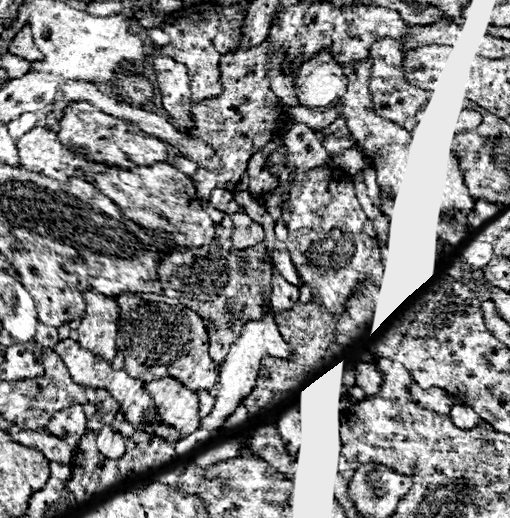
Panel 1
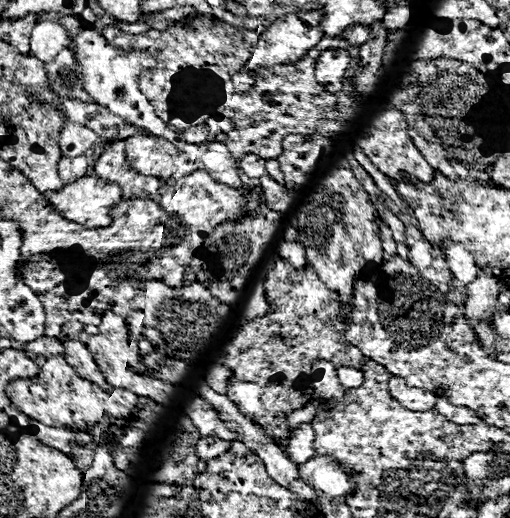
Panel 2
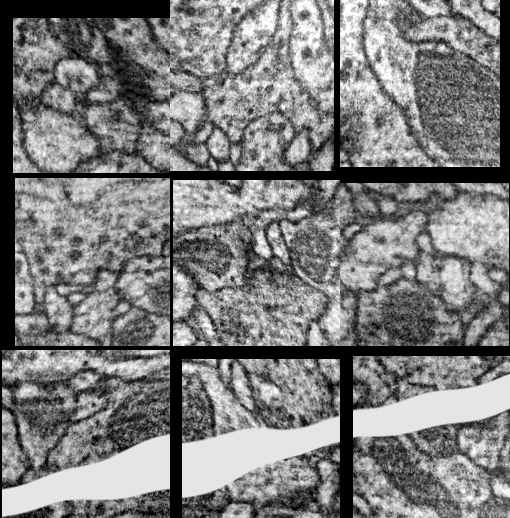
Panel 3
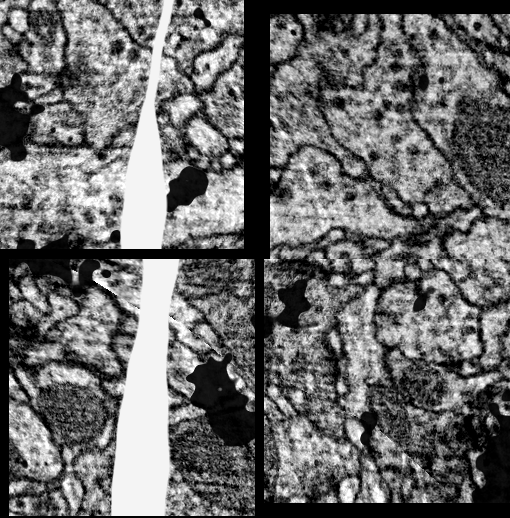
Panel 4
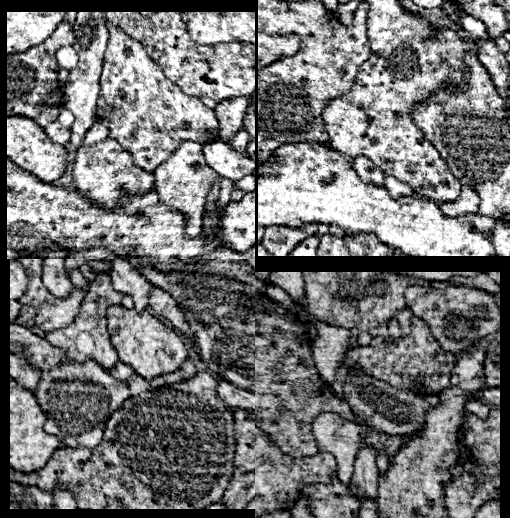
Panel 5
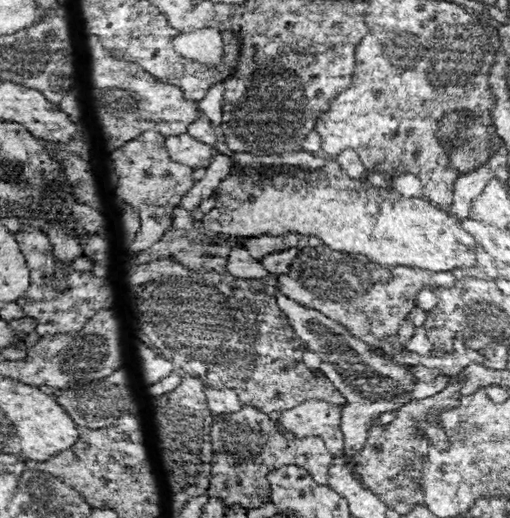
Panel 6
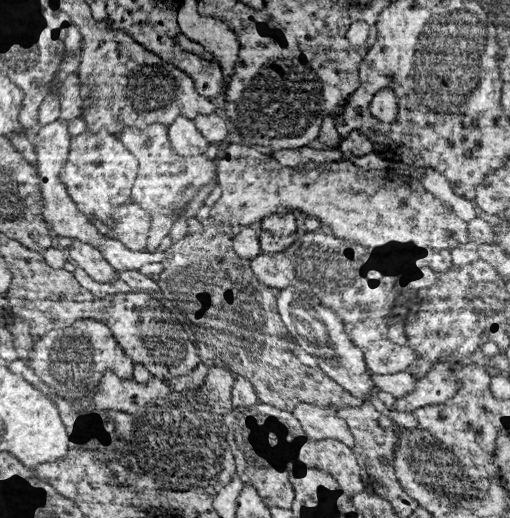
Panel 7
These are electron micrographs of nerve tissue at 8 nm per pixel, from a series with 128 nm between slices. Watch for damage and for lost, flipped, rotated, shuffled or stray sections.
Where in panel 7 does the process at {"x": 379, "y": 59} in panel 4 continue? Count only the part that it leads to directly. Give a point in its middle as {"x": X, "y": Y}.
{"x": 440, "y": 54}

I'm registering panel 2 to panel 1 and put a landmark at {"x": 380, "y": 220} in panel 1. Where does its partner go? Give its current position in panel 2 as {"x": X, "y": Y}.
{"x": 371, "y": 177}

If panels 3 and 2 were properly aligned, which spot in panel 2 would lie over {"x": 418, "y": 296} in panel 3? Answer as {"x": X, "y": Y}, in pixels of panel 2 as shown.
{"x": 417, "y": 292}

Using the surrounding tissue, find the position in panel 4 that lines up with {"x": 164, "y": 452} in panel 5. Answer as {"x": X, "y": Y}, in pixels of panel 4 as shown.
{"x": 221, "y": 466}

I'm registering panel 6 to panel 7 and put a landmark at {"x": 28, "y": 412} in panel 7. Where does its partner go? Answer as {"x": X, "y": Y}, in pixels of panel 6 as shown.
{"x": 38, "y": 410}

